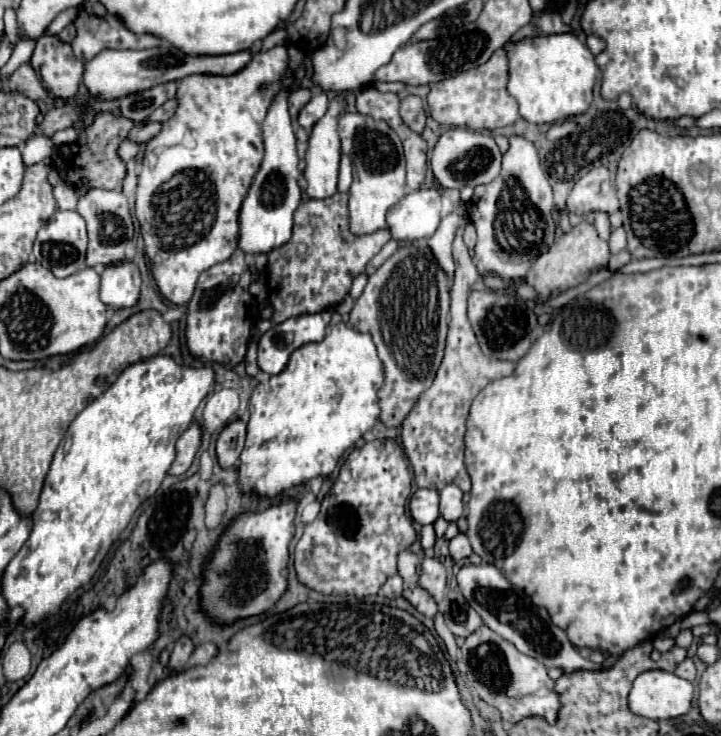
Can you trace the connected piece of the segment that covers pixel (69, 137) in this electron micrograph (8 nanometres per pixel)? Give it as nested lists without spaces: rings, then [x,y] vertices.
[[[73,127],[61,129],[61,131],[57,131],[57,133],[51,137],[51,141],[55,143],[55,147],[59,147],[59,145],[63,145],[63,143],[73,143],[75,139],[77,139],[77,129],[73,129]]]

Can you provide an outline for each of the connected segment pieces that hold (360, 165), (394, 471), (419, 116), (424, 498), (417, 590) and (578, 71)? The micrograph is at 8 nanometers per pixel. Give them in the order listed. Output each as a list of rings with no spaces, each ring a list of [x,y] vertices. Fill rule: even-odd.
[[[343,113],[339,117],[339,135],[341,135],[343,153],[351,155],[353,161],[353,183],[349,189],[351,231],[363,235],[363,233],[373,233],[377,229],[385,229],[387,227],[385,213],[405,195],[405,157],[403,157],[401,139],[385,121],[375,121],[373,117],[367,117],[363,113]]]
[[[375,439],[355,447],[341,465],[333,487],[323,497],[317,519],[305,527],[303,537],[297,543],[295,571],[299,581],[323,595],[377,595],[383,581],[397,575],[397,555],[407,551],[417,539],[417,531],[405,513],[407,499],[411,497],[411,479],[409,463],[395,439]]]
[[[407,95],[401,99],[401,119],[405,121],[405,125],[409,125],[413,131],[421,133],[425,127],[425,111],[423,111],[423,103],[419,95]]]
[[[417,489],[411,497],[409,509],[417,523],[435,523],[435,519],[439,517],[439,493],[433,489]]]
[[[419,585],[407,587],[407,589],[403,591],[403,597],[405,597],[419,613],[423,613],[425,617],[435,617],[435,613],[437,613],[437,603],[433,601],[433,597],[431,597],[423,587],[419,587]]]
[[[571,33],[525,37],[523,41],[507,41],[509,81],[507,93],[517,99],[519,115],[529,123],[557,123],[565,117],[577,117],[587,111],[593,101],[593,85],[597,65],[593,53]]]

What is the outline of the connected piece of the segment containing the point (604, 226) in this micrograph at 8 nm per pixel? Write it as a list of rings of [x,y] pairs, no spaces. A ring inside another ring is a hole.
[[[597,213],[593,225],[595,225],[599,237],[603,237],[607,241],[609,239],[609,219],[607,219],[607,215],[605,213]]]

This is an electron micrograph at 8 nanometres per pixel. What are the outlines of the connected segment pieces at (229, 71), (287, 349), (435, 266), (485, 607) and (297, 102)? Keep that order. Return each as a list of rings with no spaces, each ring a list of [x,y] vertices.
[[[163,45],[155,49],[141,49],[141,51],[115,51],[115,49],[103,49],[97,53],[91,61],[85,61],[83,65],[83,85],[91,93],[91,97],[101,101],[121,99],[125,95],[151,89],[155,85],[177,81],[187,75],[195,73],[211,73],[211,75],[233,75],[239,69],[243,69],[251,61],[249,51],[239,51],[231,55],[217,55],[217,57],[191,57],[175,49],[173,45]]]
[[[331,311],[303,313],[273,325],[259,341],[259,369],[277,375],[285,369],[289,355],[311,341],[321,341],[331,321]]]
[[[407,243],[397,249],[373,275],[349,313],[349,325],[371,333],[383,363],[385,383],[379,389],[379,421],[399,427],[423,391],[431,387],[443,359],[449,315],[449,281],[425,243]]]
[[[463,565],[457,573],[457,583],[467,603],[481,615],[483,623],[489,629],[511,641],[521,653],[541,661],[547,669],[561,667],[567,673],[577,669],[601,669],[599,663],[583,659],[569,643],[565,631],[553,625],[549,613],[543,607],[535,607],[529,597],[525,597],[517,587],[513,587],[495,565]]]
[[[293,89],[293,91],[291,91],[291,95],[289,95],[289,113],[291,113],[293,123],[297,121],[299,111],[307,105],[309,99],[311,99],[311,95],[309,95],[307,89]]]

